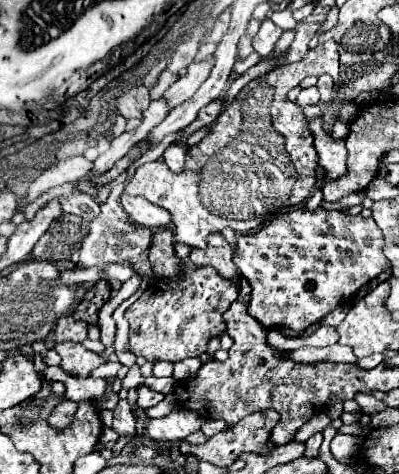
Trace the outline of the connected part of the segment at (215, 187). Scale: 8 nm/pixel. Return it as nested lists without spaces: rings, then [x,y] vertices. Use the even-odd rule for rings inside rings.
[[[327,41],[309,49],[305,59],[253,79],[217,117],[207,137],[187,149],[181,173],[169,171],[163,161],[145,163],[125,191],[143,195],[153,205],[167,209],[175,225],[175,239],[189,247],[205,247],[207,235],[225,227],[241,233],[259,229],[267,219],[275,219],[281,211],[315,193],[317,151],[301,107],[291,103],[287,93],[307,75],[327,73],[337,85],[339,67],[337,43]]]

